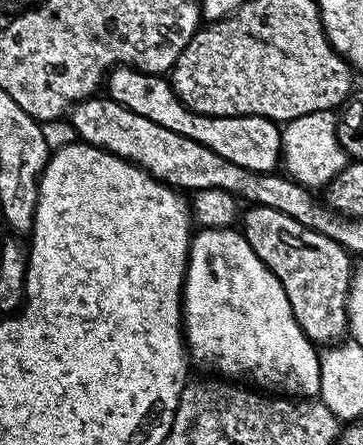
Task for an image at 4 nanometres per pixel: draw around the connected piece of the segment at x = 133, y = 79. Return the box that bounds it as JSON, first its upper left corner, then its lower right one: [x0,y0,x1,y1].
[104,67,282,172]

